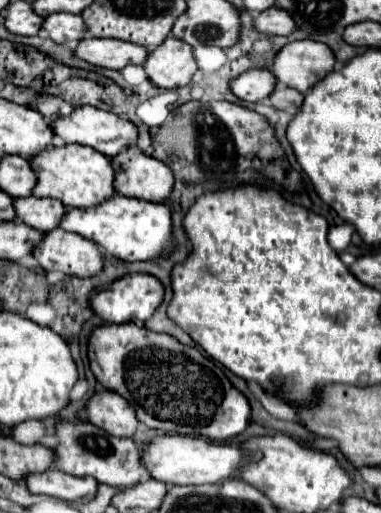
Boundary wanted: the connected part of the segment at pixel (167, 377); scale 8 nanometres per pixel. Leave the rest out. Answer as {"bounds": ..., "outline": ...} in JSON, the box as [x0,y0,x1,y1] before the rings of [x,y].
{"bounds":[89,324,249,442],"outline":[[[137,324],[95,328],[89,336],[89,364],[99,384],[121,394],[135,408],[139,422],[149,428],[223,442],[249,426],[249,402],[231,384],[223,368],[169,334],[157,334]]]}

